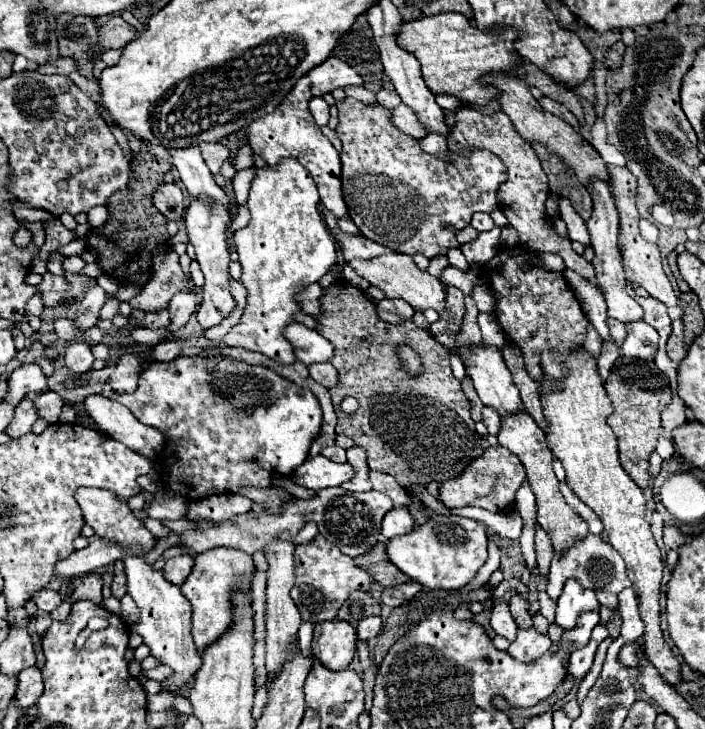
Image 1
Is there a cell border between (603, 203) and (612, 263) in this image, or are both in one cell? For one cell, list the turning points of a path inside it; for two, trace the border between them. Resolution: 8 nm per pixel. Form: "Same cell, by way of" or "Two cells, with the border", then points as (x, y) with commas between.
Same cell, by way of (609, 251)

